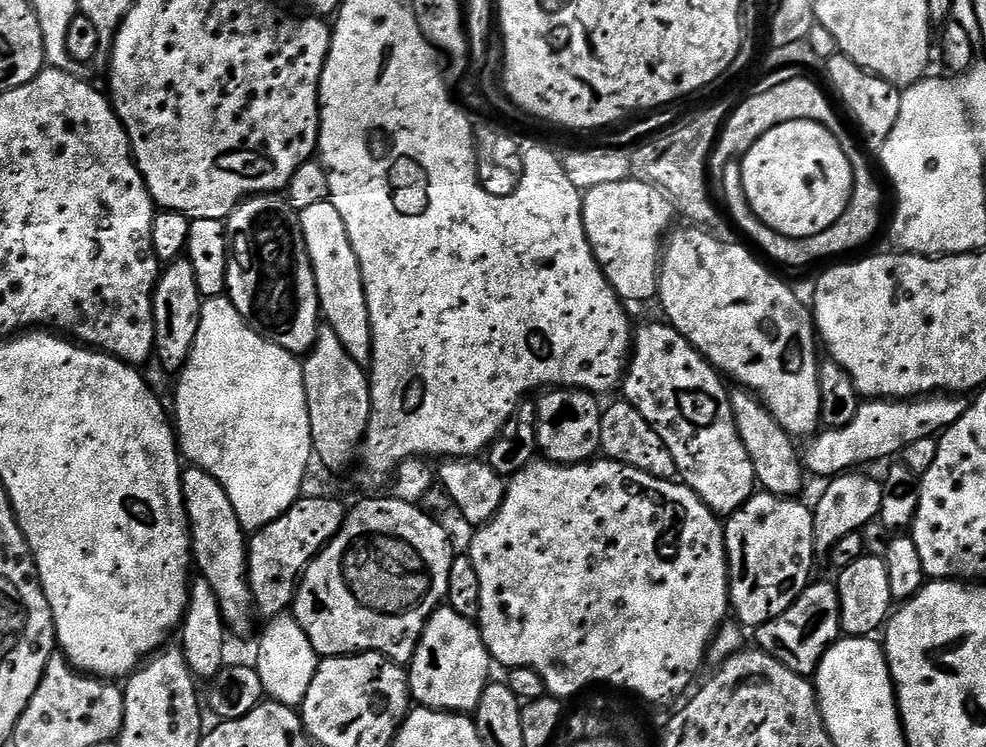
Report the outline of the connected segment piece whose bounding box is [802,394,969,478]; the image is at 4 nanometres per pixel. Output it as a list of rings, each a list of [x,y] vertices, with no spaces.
[[[928,394],[923,398],[872,398],[861,403],[859,410],[841,428],[829,428],[813,435],[802,452],[804,467],[823,478],[839,476],[859,469],[875,460],[903,453],[910,442],[922,442],[927,436],[943,433],[967,410],[969,401],[960,394]]]

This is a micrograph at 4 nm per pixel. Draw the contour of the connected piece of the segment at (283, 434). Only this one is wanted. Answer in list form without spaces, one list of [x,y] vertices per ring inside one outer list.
[[[227,295],[213,296],[201,303],[198,334],[188,361],[178,373],[174,393],[174,431],[183,459],[210,474],[226,490],[226,498],[230,498],[245,533],[265,528],[301,499],[300,487],[308,463],[314,460],[304,365],[291,352],[248,327]]]

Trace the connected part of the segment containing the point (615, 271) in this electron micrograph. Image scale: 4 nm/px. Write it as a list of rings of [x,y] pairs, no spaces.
[[[629,178],[589,188],[583,198],[586,238],[616,295],[624,302],[653,299],[658,292],[662,241],[673,227],[674,208],[668,197],[652,184]]]

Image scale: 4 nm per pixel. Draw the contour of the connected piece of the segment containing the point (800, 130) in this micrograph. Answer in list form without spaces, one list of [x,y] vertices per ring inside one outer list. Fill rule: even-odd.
[[[791,120],[782,126],[774,126],[774,130],[762,134],[762,138],[758,138],[754,146],[750,146],[738,167],[748,205],[752,207],[756,217],[766,226],[770,226],[770,230],[795,240],[822,234],[834,226],[842,218],[854,190],[850,158],[846,158],[838,138],[830,134],[826,125],[813,120]]]

